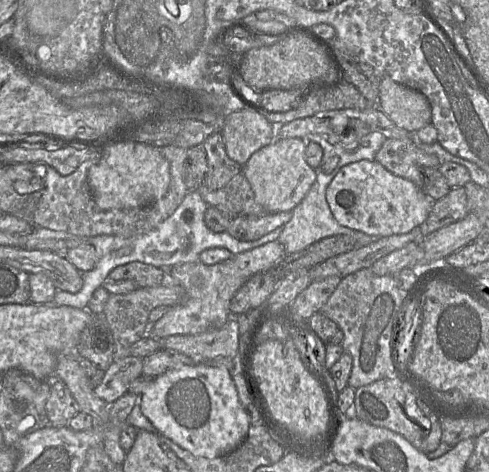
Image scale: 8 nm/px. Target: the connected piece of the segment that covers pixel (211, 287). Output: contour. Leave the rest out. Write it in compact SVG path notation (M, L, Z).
M276 240L239 254L233 254L232 258L213 265L205 265L196 261L171 267L168 280L178 283L185 289L187 300L183 304L169 307L155 323L150 324L148 321L146 336L163 339L171 335L200 334L209 329L223 327L232 317L230 302L240 287L253 275L272 269L284 256L284 248Z

